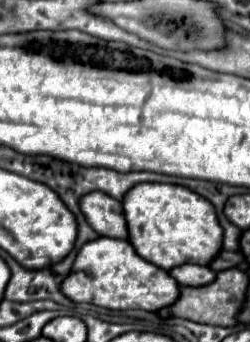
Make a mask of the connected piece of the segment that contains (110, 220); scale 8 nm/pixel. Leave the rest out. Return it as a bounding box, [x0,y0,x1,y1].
[79,192,127,238]

